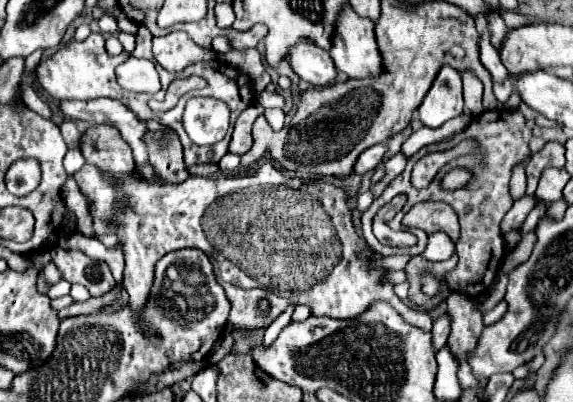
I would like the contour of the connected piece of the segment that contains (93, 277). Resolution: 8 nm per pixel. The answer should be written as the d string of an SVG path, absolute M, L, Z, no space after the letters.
M50 249L50 257L62 279L84 285L92 297L102 297L116 285L108 265L104 261L90 259L80 249Z

